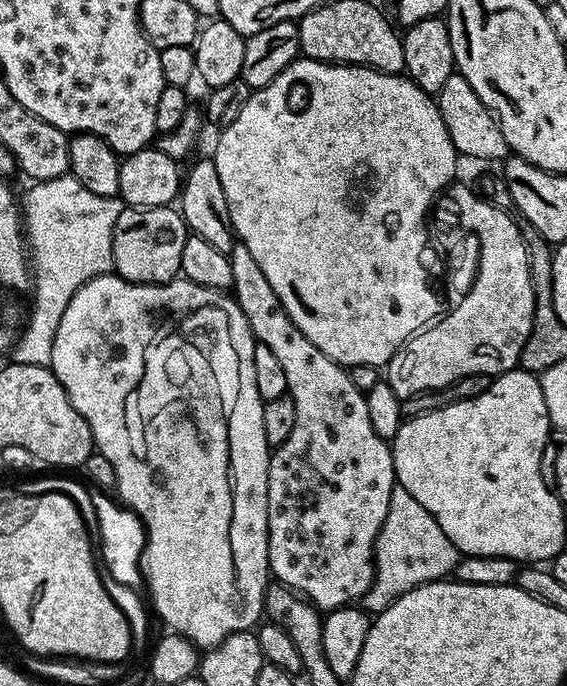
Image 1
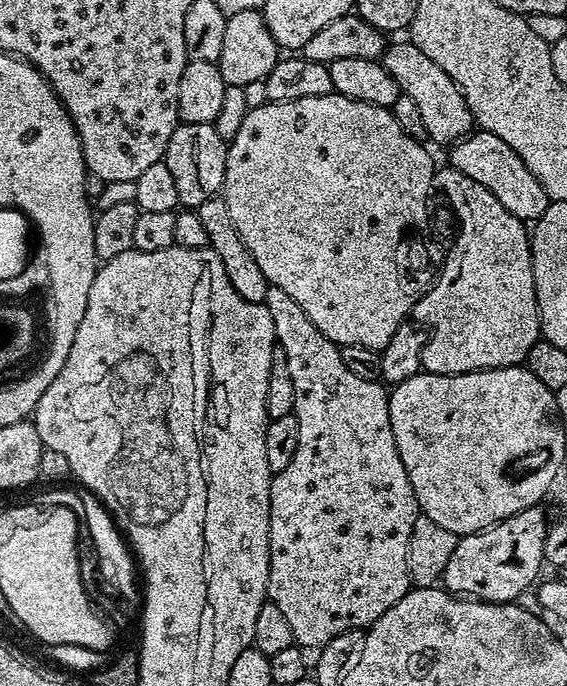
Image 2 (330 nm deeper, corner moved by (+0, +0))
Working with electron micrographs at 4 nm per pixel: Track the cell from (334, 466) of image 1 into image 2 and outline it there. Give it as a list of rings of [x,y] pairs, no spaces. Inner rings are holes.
[[[269,287],[263,304],[266,306],[266,310],[270,310],[270,318],[274,318],[276,342],[279,348],[286,354],[286,366],[290,366],[290,382],[294,382],[294,406],[292,407],[292,411],[298,418],[298,450],[294,450],[294,458],[290,458],[290,466],[286,466],[286,470],[282,470],[273,475],[272,485],[270,486],[270,566],[268,567],[267,599],[274,606],[278,606],[278,610],[282,610],[282,615],[286,617],[286,622],[290,626],[290,630],[294,630],[294,641],[301,649],[309,650],[308,648],[313,648],[313,650],[319,650],[323,648],[324,645],[330,643],[338,634],[349,632],[352,628],[367,629],[379,616],[386,614],[386,610],[390,610],[390,606],[394,606],[394,602],[398,602],[409,592],[408,547],[410,546],[410,534],[414,530],[414,522],[418,515],[416,495],[414,494],[414,486],[406,474],[406,466],[402,466],[402,458],[398,454],[398,446],[394,442],[394,430],[390,426],[388,392],[386,391],[385,385],[374,380],[356,377],[356,375],[346,367],[346,362],[342,362],[342,354],[337,344],[330,342],[330,338],[326,338],[326,334],[322,334],[322,330],[318,330],[314,326],[314,322],[310,322],[310,318],[306,318],[306,310],[302,310],[302,306],[298,306],[298,302],[294,302],[294,298],[290,298],[290,294],[286,294],[286,290],[278,290],[277,288]]]

